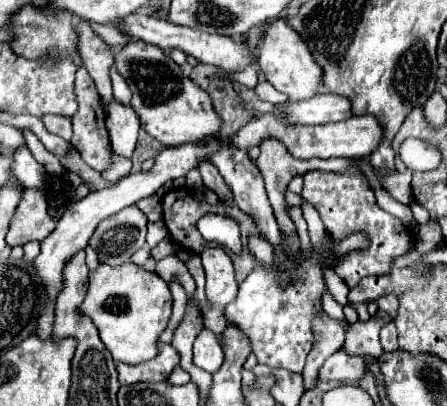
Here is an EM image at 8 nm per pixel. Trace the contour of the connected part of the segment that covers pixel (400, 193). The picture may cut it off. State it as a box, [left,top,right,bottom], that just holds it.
[383,173,413,205]

